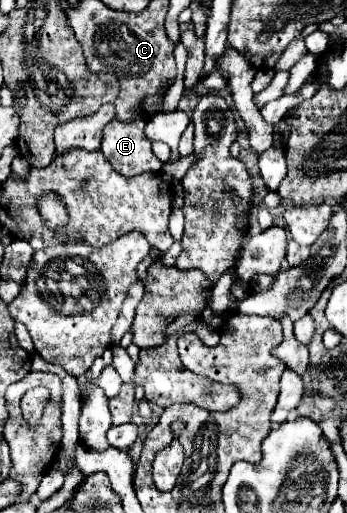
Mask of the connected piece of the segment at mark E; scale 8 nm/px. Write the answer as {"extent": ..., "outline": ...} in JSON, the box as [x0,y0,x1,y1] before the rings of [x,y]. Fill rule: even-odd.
{"extent":[100,119,162,177],"outline":[[[112,119],[104,127],[100,151],[124,177],[158,173],[162,169],[162,163],[158,163],[158,159],[154,157],[150,141],[144,135],[144,125],[144,119],[134,119],[134,123]]]}

